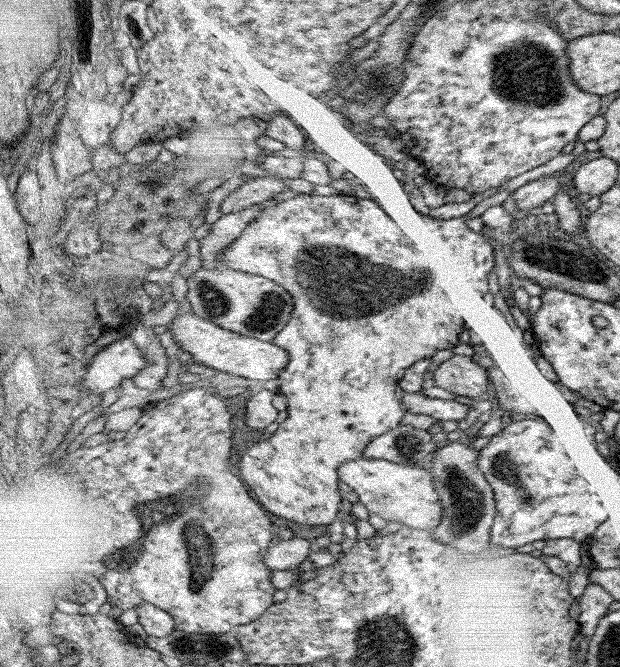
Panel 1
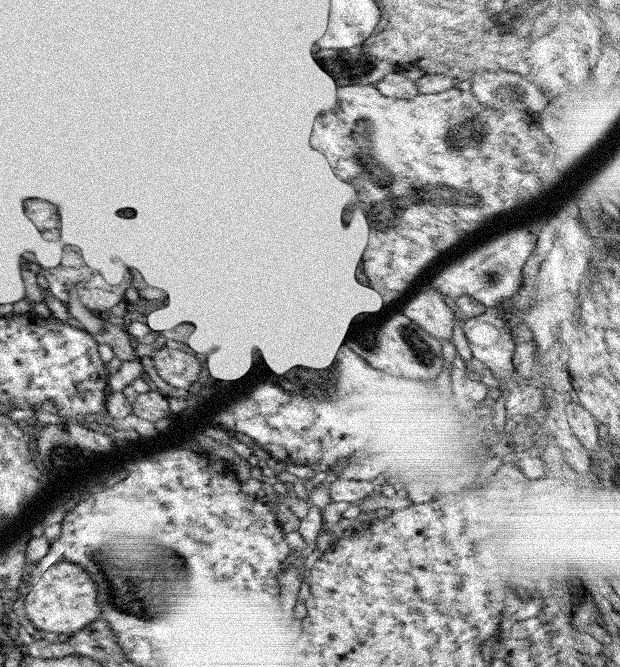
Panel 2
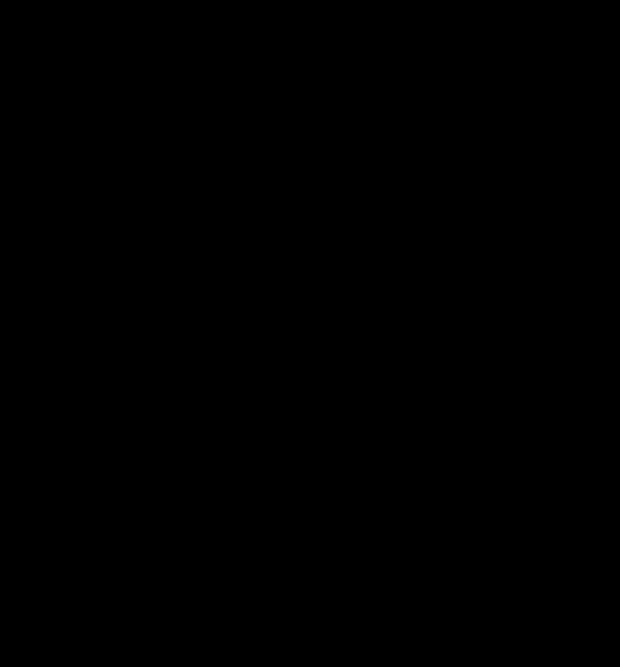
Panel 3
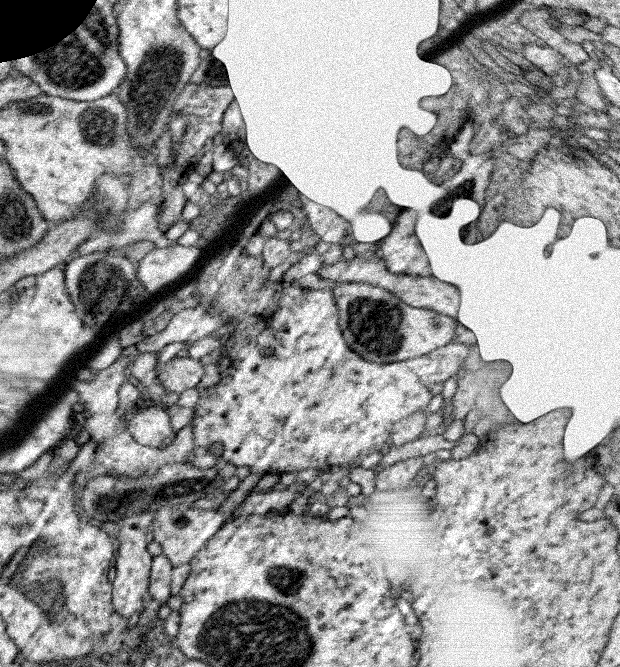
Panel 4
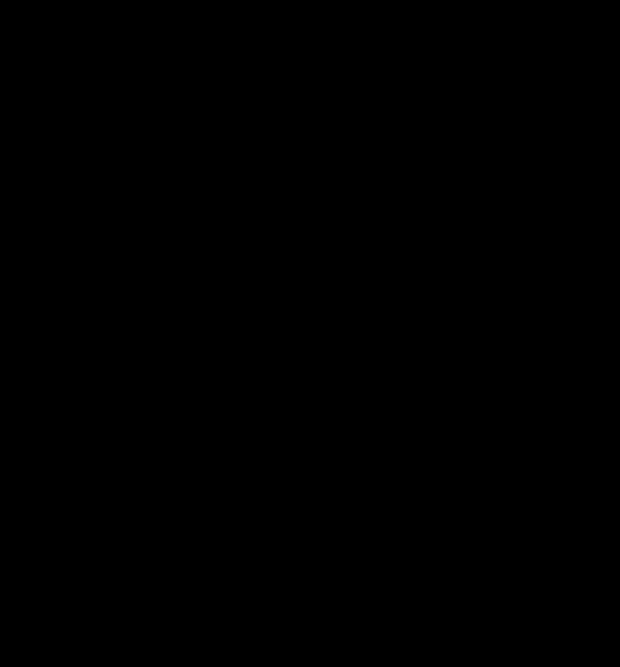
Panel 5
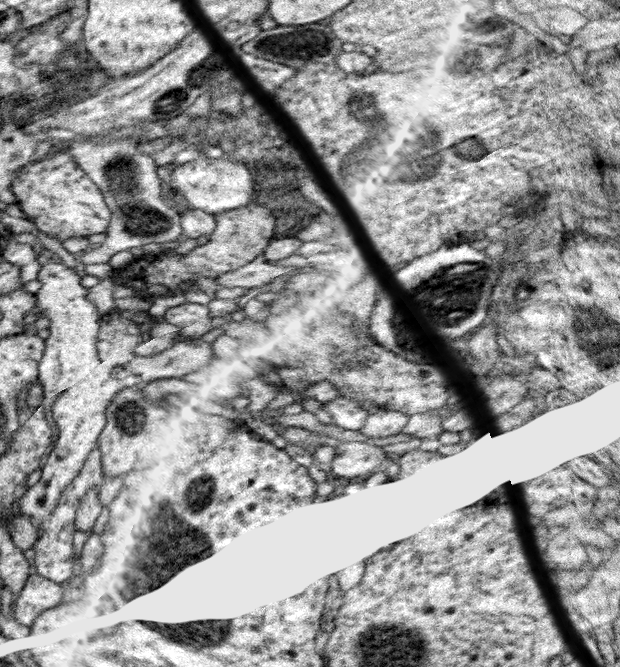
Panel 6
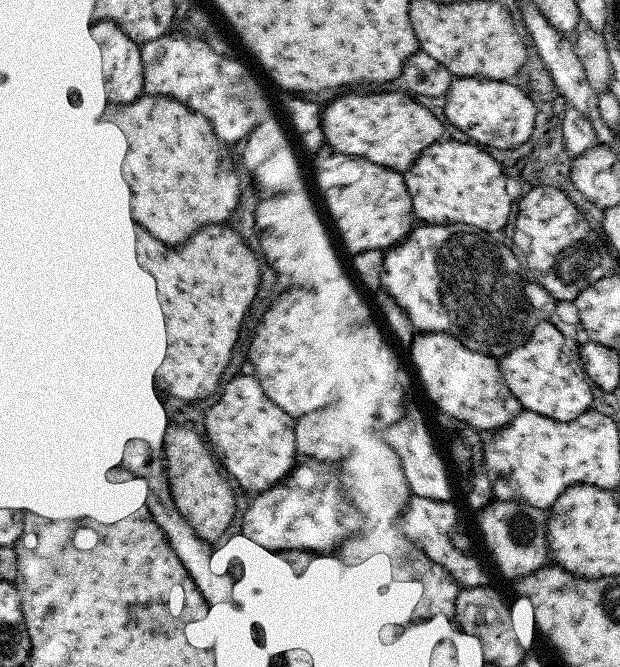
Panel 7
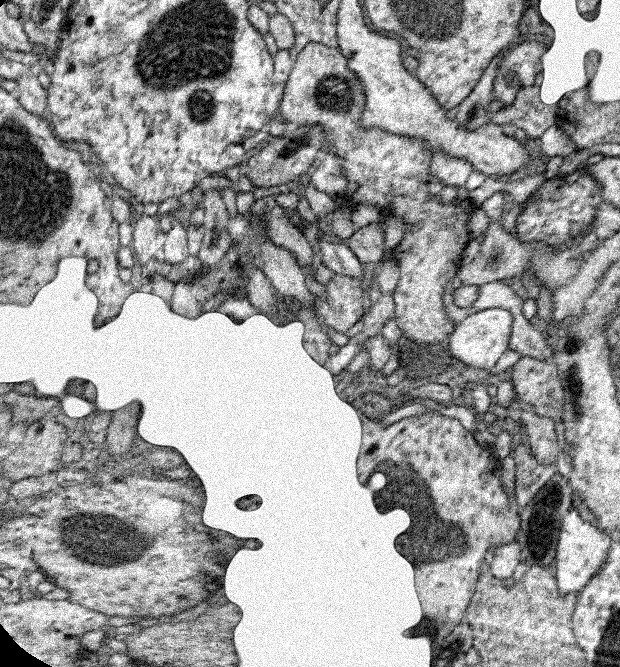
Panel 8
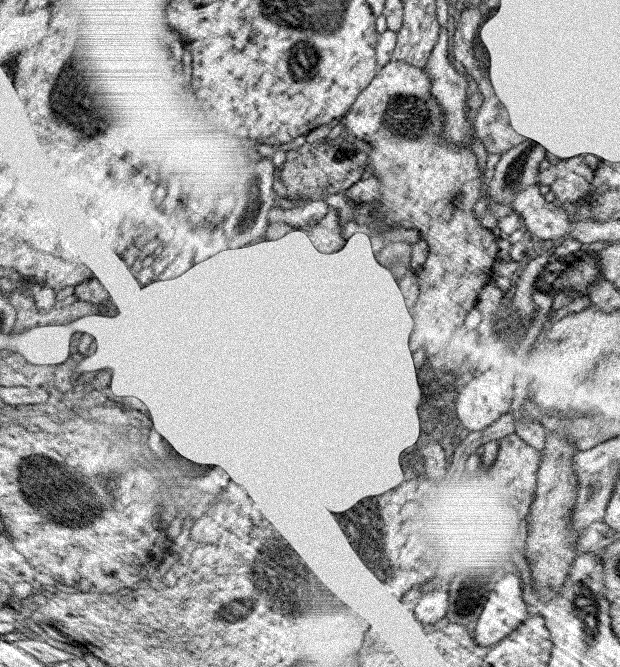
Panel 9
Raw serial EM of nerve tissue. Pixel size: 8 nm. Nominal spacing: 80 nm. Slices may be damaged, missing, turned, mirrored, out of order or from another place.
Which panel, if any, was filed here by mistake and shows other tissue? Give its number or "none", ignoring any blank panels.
7

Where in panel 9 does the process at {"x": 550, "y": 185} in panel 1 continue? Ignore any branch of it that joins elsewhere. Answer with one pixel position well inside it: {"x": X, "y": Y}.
{"x": 430, "y": 185}

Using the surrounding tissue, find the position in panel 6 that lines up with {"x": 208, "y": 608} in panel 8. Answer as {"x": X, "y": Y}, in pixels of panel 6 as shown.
{"x": 589, "y": 213}

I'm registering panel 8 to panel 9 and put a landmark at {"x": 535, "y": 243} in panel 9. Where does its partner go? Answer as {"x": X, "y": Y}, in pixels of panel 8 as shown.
{"x": 515, "y": 187}

